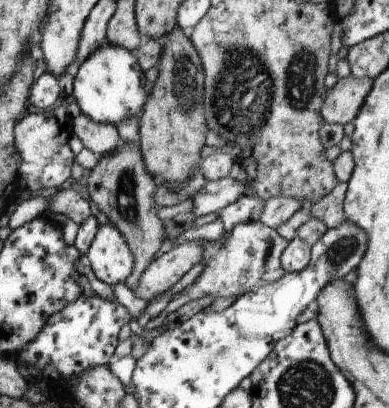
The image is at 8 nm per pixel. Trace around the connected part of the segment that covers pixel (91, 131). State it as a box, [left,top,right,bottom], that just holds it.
[72,113,120,157]

